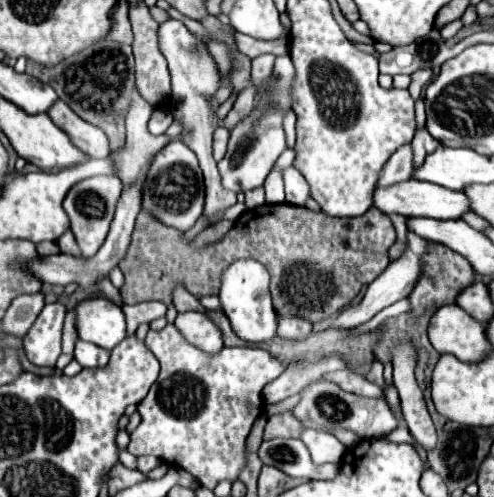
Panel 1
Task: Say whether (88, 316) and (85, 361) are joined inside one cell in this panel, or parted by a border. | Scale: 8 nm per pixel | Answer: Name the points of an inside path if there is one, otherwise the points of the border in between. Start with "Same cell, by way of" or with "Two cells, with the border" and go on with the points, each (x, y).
Two cells, with the border (78, 339), (86, 340), (87, 342), (97, 344), (97, 346), (101, 346), (101, 348), (106, 348), (107, 350), (111, 351)

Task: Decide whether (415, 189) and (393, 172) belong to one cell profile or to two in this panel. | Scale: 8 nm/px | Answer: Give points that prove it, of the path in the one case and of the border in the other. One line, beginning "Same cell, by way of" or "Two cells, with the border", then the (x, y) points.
Two cells, with the border (377, 187), (392, 186), (393, 184), (398, 184), (399, 182), (410, 180), (412, 177)

